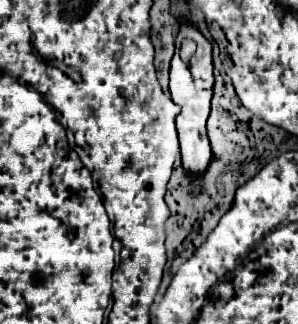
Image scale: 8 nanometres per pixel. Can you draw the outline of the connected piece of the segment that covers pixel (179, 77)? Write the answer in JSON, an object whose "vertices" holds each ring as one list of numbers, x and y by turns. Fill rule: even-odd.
{"vertices":[[180,20,176,46,180,46,184,38,192,38,198,44,198,48,188,62,184,62,178,54,174,54,172,68,170,68,170,94,172,94,172,102,180,106,180,114,176,116,176,126,178,126,178,138,182,148,182,164,188,172,204,172,210,164,210,154,212,154,206,136,206,120,210,114,210,100,212,100,212,86,214,86,212,44,202,36,202,32,196,26]]}

